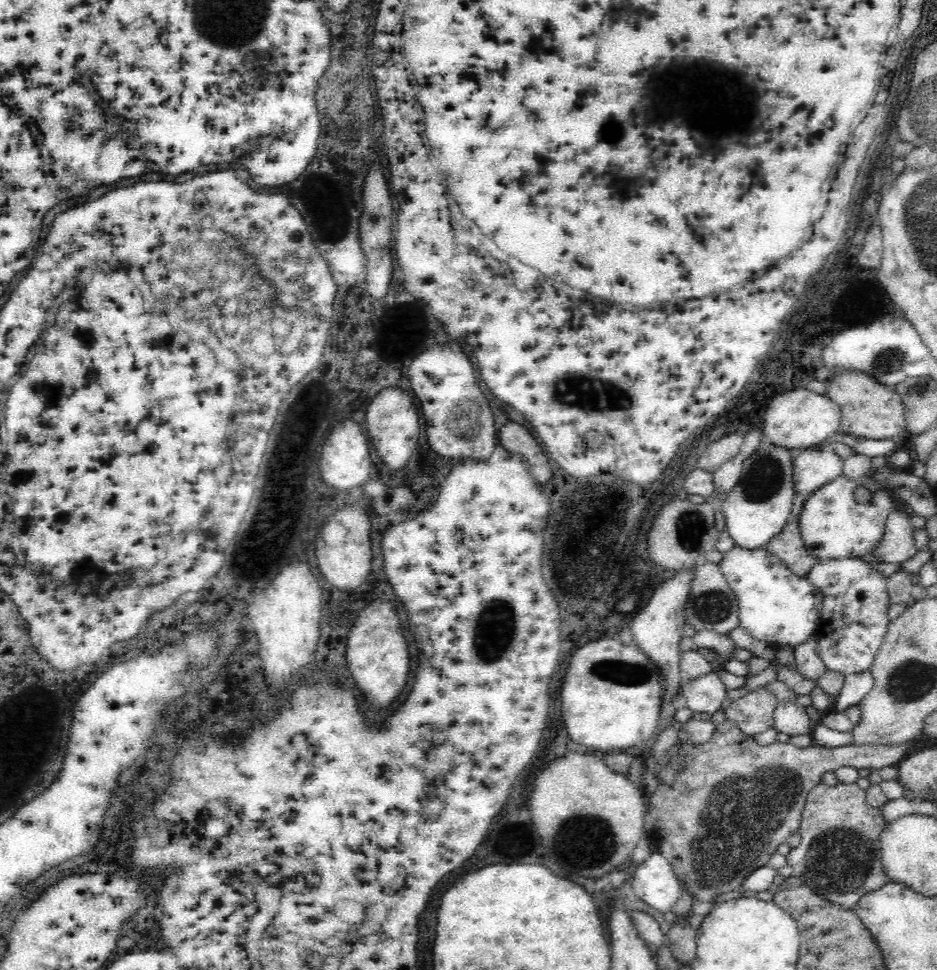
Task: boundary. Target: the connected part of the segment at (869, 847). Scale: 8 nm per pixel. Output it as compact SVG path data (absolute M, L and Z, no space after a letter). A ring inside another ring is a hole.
M822 782L810 790L802 811L802 820L799 828L801 842L790 849L786 855L786 862L793 868L792 874L804 881L814 892L822 898L838 904L844 909L851 909L862 895L882 888L890 882L882 864L881 840L879 836L886 828L886 819L880 808L874 808L867 803L866 789L856 783L838 783L834 786Z

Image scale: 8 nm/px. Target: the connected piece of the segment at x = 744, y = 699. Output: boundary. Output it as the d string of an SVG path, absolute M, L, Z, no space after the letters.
M763 686L750 689L726 708L726 719L734 721L745 735L754 737L773 728L777 702L777 698Z

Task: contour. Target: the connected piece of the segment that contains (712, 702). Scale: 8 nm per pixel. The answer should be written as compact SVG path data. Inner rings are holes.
M712 671L681 686L680 696L685 699L687 708L693 713L713 715L722 709L721 704L727 696L727 688L720 675Z

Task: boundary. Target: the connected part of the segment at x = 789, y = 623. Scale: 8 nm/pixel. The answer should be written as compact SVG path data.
M734 546L722 553L719 564L727 584L738 597L738 626L754 638L773 645L804 643L813 634L822 595L806 577L795 576L790 569L763 547L747 549Z

